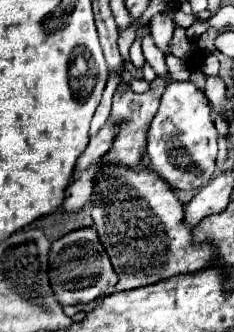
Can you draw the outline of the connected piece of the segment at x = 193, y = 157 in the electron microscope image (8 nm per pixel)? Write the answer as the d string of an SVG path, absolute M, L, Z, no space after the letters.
M150 33L142 41L142 51L146 61L152 65L158 77L166 79L166 89L162 95L160 109L156 117L152 119L150 131L148 131L148 159L150 169L158 173L172 189L200 189L208 185L216 165L216 153L218 153L218 131L210 119L210 103L202 89L198 89L192 81L172 81L168 77L166 63L158 57L158 51L152 51L152 39Z

